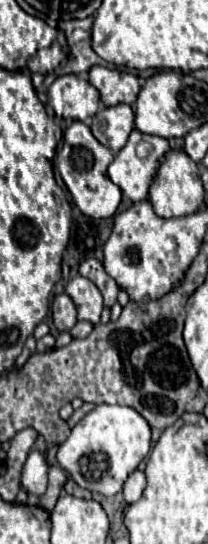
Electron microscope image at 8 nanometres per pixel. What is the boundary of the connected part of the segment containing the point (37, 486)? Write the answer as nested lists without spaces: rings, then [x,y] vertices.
[[[37,448],[31,450],[21,472],[21,488],[27,494],[41,496],[47,488],[47,472],[49,472],[49,464],[45,460],[45,454],[39,452]]]

